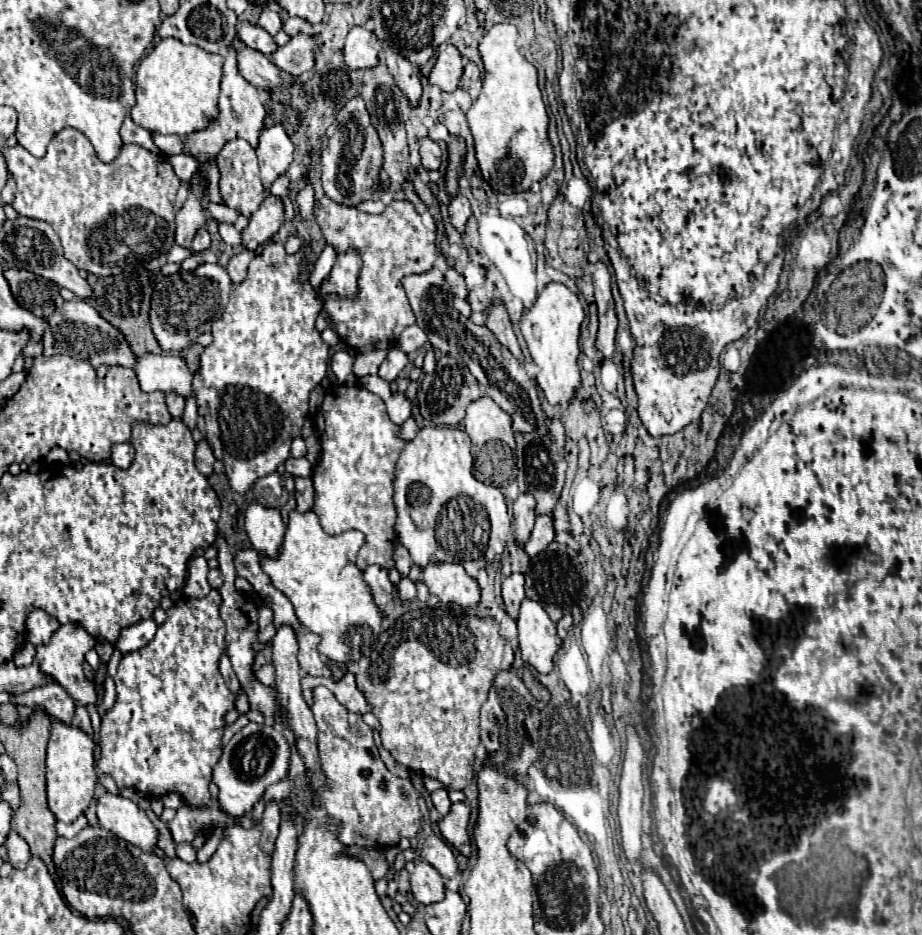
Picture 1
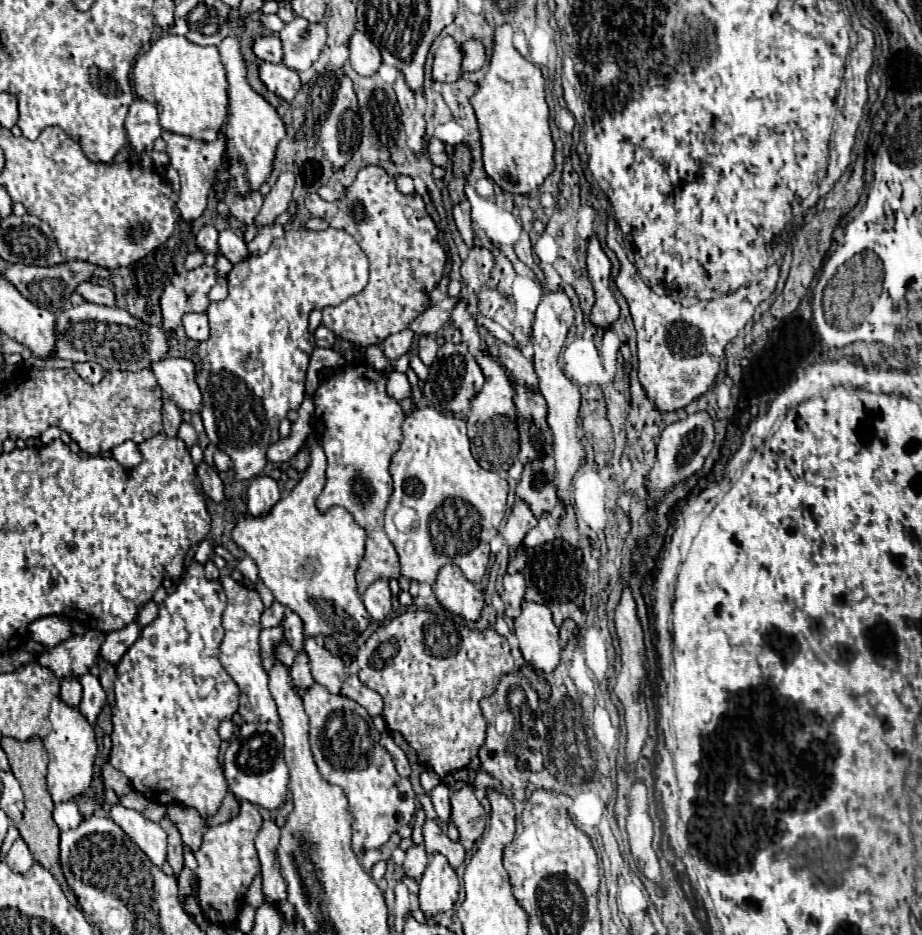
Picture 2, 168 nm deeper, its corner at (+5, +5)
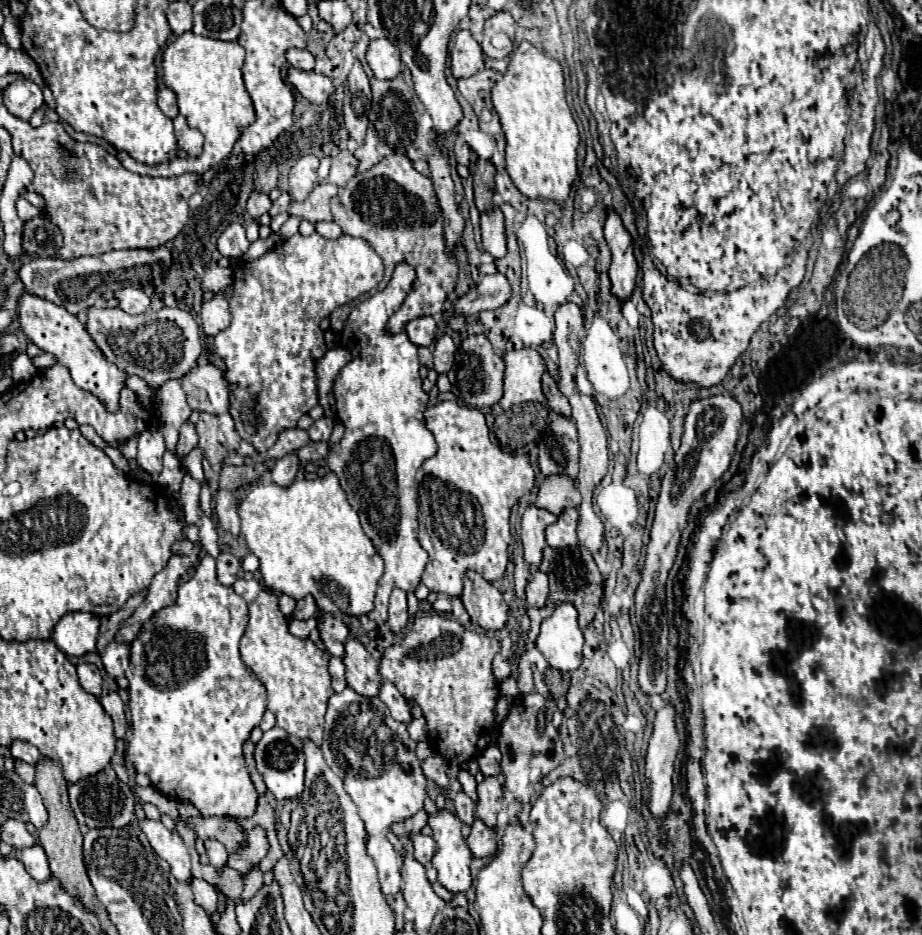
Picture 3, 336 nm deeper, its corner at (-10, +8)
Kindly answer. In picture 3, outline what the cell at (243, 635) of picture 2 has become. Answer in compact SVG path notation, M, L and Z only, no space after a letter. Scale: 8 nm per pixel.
M240 578L232 588L248 602L250 608L248 628L240 642L240 654L246 666L266 686L268 710L276 714L276 726L284 728L292 736L298 736L300 740L312 738L312 742L320 744L328 698L334 694L328 672L330 652L322 652L310 638L292 636L288 630L288 618L278 608L278 598L254 578Z

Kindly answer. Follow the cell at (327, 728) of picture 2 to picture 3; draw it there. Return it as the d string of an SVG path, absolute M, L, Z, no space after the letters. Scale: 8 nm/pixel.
M346 688L328 702L322 752L326 764L342 778L346 792L358 806L366 832L372 836L368 840L368 854L374 858L382 894L390 900L400 892L402 876L400 854L386 840L386 830L392 822L406 820L422 810L426 796L426 778L416 758L416 742L408 736L406 724L392 720L388 706L380 698L366 698Z

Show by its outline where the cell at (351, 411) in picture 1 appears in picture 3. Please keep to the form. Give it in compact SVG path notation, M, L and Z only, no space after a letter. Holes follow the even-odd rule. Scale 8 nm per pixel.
M400 262L396 264L390 284L350 312L340 332L340 346L350 350L352 360L340 370L334 382L338 408L336 416L344 424L346 432L342 440L330 450L328 468L338 476L350 506L358 512L366 536L372 540L386 566L384 576L378 582L374 610L368 614L368 618L378 626L386 624L388 620L390 592L394 588L414 592L420 584L424 566L428 564L428 554L420 546L416 534L416 470L424 460L436 454L438 446L424 422L428 394L422 390L422 378L418 374L418 348L408 340L406 332L386 332L388 318L400 308L412 290L414 280L414 268L406 262ZM380 438L384 442L382 446L388 448L380 448Z

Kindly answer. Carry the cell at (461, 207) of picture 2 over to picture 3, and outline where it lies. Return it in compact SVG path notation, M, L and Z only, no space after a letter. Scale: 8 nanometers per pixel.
M494 208L480 216L482 226L482 244L496 260L506 254L506 232L504 232L504 214Z

